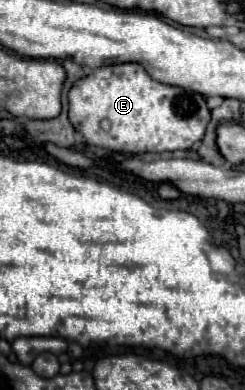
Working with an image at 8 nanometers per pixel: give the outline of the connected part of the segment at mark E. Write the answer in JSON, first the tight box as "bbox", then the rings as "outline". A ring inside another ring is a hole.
{"bbox":[68,63,210,155],"outline":[[[118,63],[96,69],[92,75],[74,83],[74,87],[68,93],[68,99],[70,99],[68,119],[74,125],[74,129],[84,135],[88,145],[102,147],[108,151],[120,151],[132,155],[164,153],[178,149],[188,151],[194,143],[202,141],[206,127],[210,123],[210,109],[200,93],[154,81],[138,63]]]}

